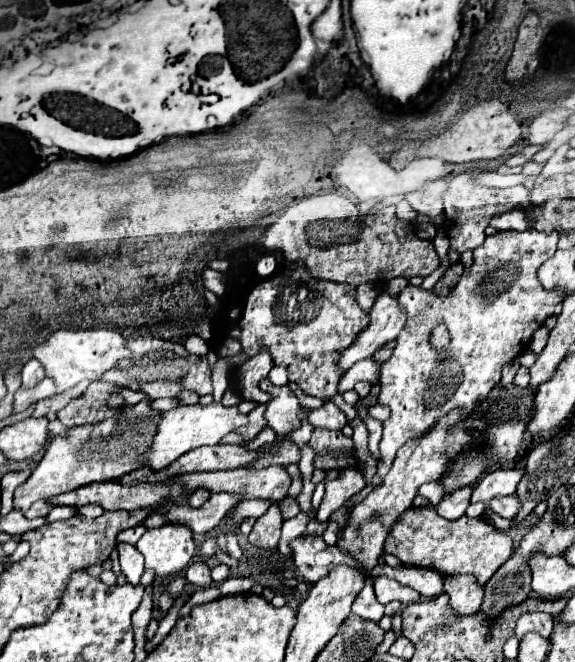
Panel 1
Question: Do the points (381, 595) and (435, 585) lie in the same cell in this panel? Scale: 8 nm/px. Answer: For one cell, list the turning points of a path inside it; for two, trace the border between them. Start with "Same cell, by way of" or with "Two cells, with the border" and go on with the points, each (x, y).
Two cells, with the border (373, 578), (386, 576), (395, 579), (398, 583), (410, 586), (418, 591), (421, 598)

